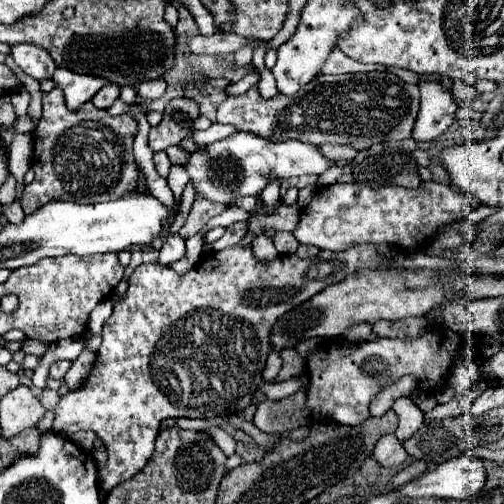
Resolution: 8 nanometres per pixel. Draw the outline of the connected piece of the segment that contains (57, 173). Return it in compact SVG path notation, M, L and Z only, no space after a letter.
M56 87L50 93L44 93L42 98L42 116L36 126L34 135L34 147L38 153L42 153L42 169L36 171L36 179L26 185L24 197L22 197L22 209L26 215L32 215L36 209L40 209L44 203L52 199L66 199L76 203L102 203L120 199L122 195L134 191L138 187L138 165L134 161L132 143L138 131L138 123L132 115L118 115L112 117L104 109L96 109L90 101L84 103L80 111L70 111L64 105L62 91Z

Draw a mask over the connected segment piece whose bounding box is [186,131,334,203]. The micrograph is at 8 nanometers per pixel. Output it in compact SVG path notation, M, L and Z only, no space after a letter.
M236 133L224 141L208 145L204 151L190 153L186 171L194 181L198 195L204 195L218 203L230 203L236 197L258 195L272 179L288 179L300 175L322 175L334 163L328 161L316 145L302 143L298 139L270 141L252 133Z

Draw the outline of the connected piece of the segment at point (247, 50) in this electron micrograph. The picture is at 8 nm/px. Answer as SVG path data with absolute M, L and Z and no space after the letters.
M244 47L244 49L240 49L238 53L234 53L234 67L244 67L244 65L248 65L252 61L252 47Z

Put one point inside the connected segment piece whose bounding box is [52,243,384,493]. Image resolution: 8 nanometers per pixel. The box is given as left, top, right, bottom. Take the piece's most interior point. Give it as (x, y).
(194, 345)

